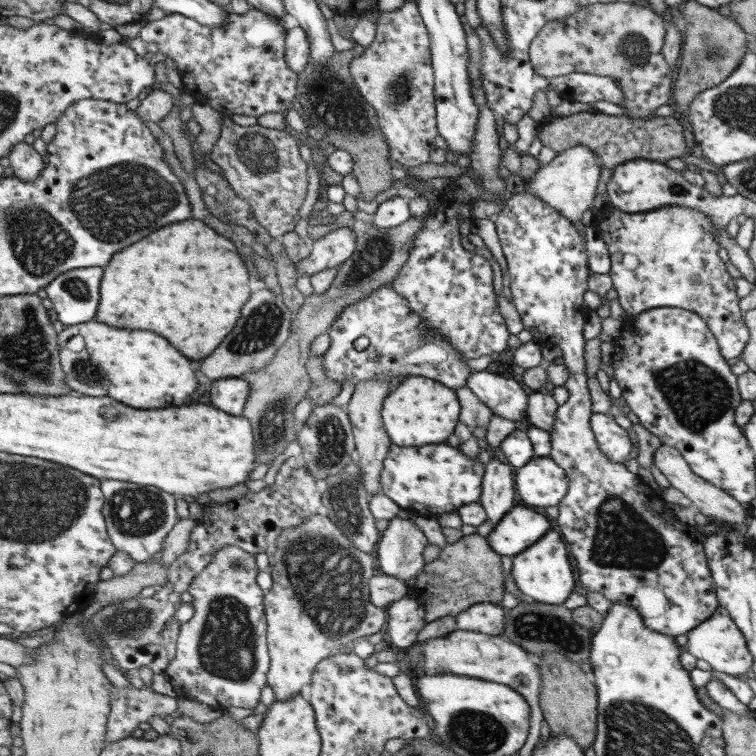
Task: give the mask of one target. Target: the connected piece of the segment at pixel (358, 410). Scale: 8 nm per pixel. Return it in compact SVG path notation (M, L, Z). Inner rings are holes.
M389 379L370 380L366 383L359 383L350 401L347 410L354 425L354 435L356 436L356 453L359 455L359 476L363 480L363 486L368 494L373 496L383 490L383 470L385 460L388 458L391 446L391 438L385 430L383 416L381 416L385 398L397 384Z

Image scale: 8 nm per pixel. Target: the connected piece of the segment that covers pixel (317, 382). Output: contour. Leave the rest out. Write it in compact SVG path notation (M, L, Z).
M323 354L312 356L306 366L309 378L312 380L306 399L314 404L313 408L329 404L333 398L341 394L341 383L327 374L322 358L324 358Z

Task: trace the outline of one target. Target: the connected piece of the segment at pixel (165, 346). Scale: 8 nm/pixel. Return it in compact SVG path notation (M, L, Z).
M93 320L66 325L58 338L67 382L76 394L101 396L103 392L133 408L149 410L181 406L199 386L189 358L155 332L119 330Z

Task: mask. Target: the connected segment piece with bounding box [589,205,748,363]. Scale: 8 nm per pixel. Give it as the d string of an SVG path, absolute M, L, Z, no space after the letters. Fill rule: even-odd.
M605 206L589 216L597 237L605 243L610 260L610 276L613 290L622 310L632 316L651 308L673 307L694 312L705 321L712 332L721 356L731 363L737 360L748 339L748 330L743 324L742 312L737 307L734 278L725 271L725 263L717 255L710 220L694 208L666 206L654 211L638 213L621 212L613 206Z

